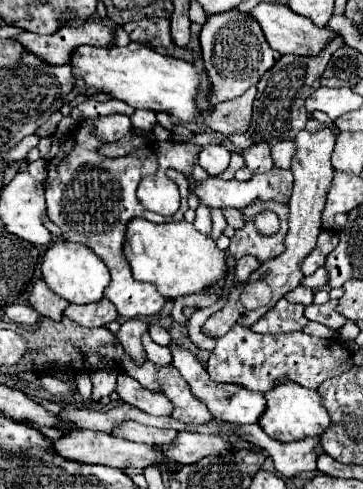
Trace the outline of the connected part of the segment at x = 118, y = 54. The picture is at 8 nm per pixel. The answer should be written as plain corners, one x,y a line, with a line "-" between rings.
129,42
125,48
119,46
105,46
105,48
95,48
95,46
79,46
73,52
73,58
69,60
69,66
73,70
73,88
77,88
77,78
83,80
85,96
93,96
93,94
107,94
113,100
121,100
133,108
147,108
153,112
167,112
179,120
193,120
197,116
201,116
201,112
197,110
195,104
195,96
197,96
197,70
193,68
193,64
185,62
185,60
177,60
171,56
163,56
155,50
149,50
147,46
141,46
139,42

